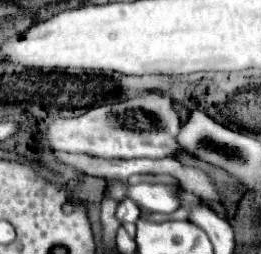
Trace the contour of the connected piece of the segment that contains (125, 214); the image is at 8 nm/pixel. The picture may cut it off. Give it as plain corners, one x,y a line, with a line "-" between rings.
125,198
121,204
119,204
119,208
117,208
117,218
121,220
121,222
135,222
137,218
139,218
139,208
133,204
133,200
129,200
129,198

